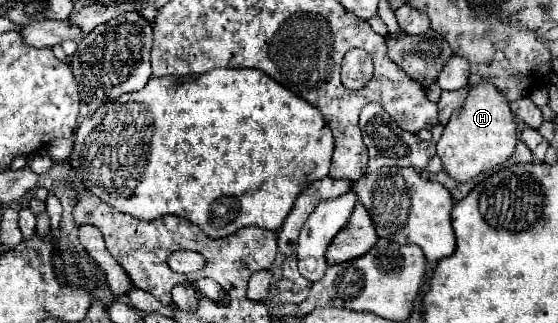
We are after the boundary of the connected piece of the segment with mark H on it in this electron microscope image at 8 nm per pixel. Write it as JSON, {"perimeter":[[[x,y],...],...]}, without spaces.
{"perimeter":[[[482,82],[470,88],[464,106],[453,113],[445,126],[442,138],[436,144],[438,156],[444,162],[444,170],[454,180],[472,180],[476,174],[506,162],[516,150],[516,118],[510,110],[510,102],[500,90],[494,90],[490,82]]]}

